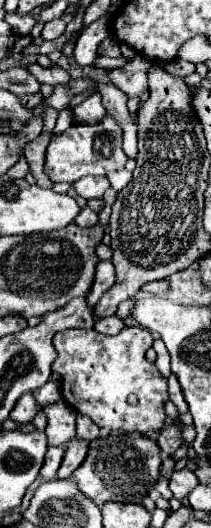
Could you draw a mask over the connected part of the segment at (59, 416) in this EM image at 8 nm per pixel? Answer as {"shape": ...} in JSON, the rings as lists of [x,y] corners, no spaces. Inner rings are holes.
{"shape":[[[64,401],[58,403],[50,403],[46,407],[42,407],[46,417],[48,417],[48,425],[46,425],[46,437],[50,445],[64,445],[70,439],[74,439],[74,431],[76,431],[76,411],[74,407],[66,405]]]}

